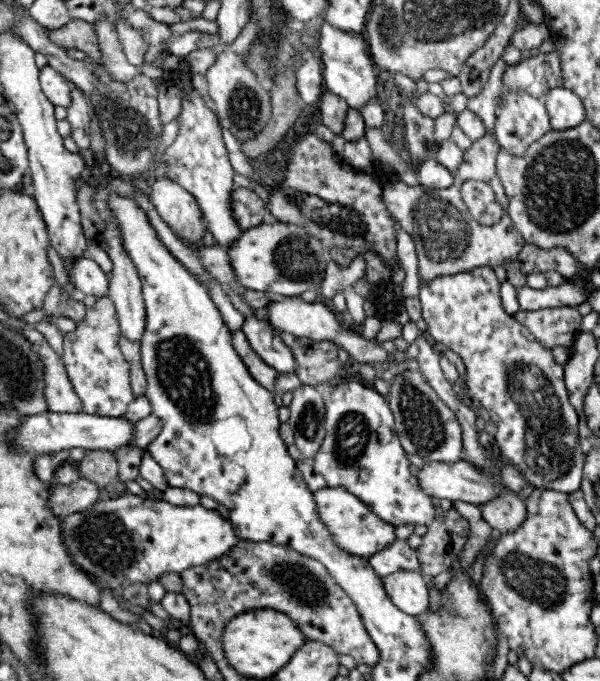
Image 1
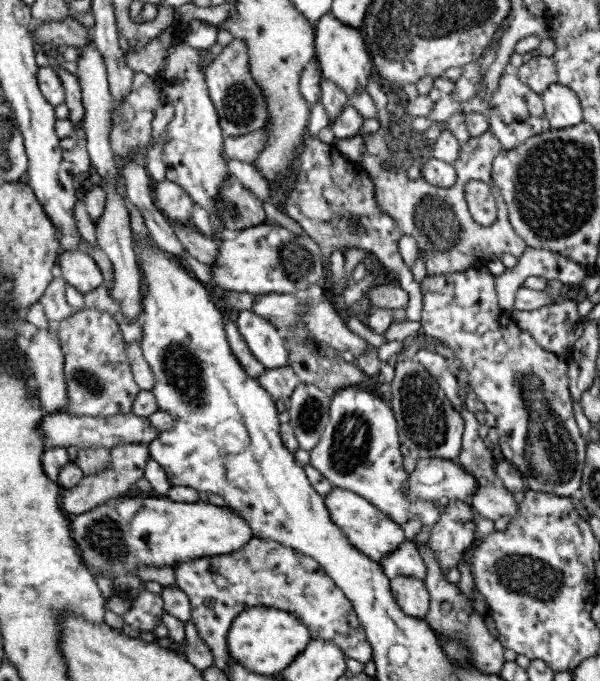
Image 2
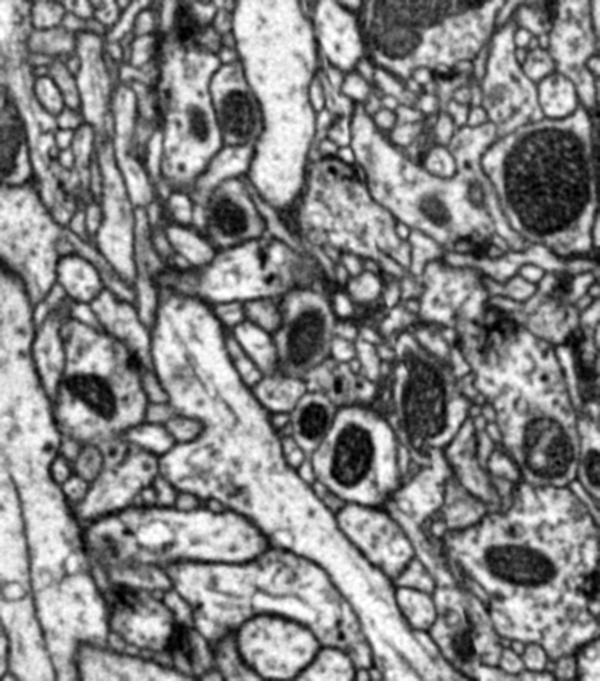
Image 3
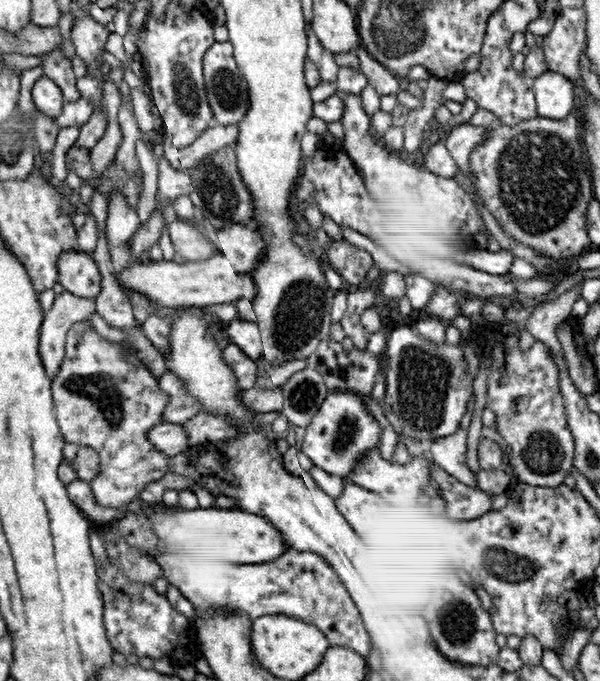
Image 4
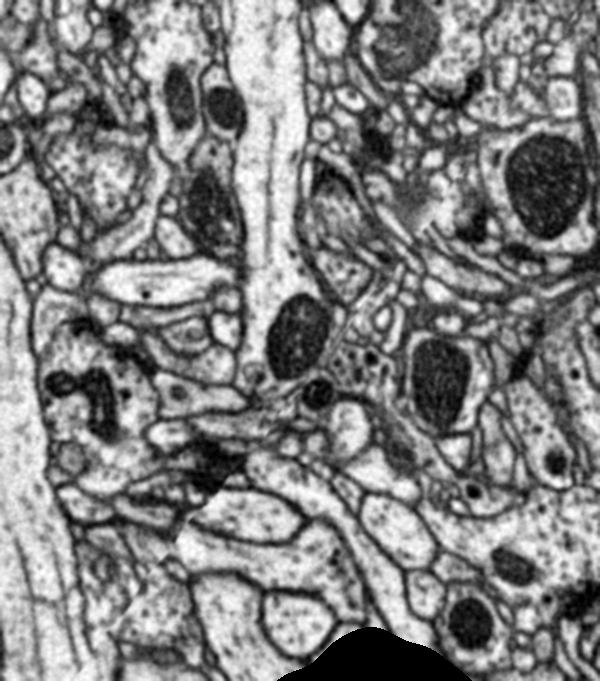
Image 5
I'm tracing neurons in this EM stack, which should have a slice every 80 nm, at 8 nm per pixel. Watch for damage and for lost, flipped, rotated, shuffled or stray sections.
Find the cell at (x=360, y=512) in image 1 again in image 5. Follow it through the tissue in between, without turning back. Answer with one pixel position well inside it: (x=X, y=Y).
(x=394, y=526)

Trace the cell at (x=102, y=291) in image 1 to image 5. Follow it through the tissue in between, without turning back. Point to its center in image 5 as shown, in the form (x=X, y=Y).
(x=64, y=269)

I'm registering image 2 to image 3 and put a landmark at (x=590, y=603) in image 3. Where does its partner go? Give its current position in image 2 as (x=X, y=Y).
(x=593, y=613)

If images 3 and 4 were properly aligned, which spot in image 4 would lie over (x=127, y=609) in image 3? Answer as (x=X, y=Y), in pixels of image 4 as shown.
(x=130, y=610)

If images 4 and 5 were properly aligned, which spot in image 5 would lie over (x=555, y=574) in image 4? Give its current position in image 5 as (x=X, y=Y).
(x=569, y=575)

